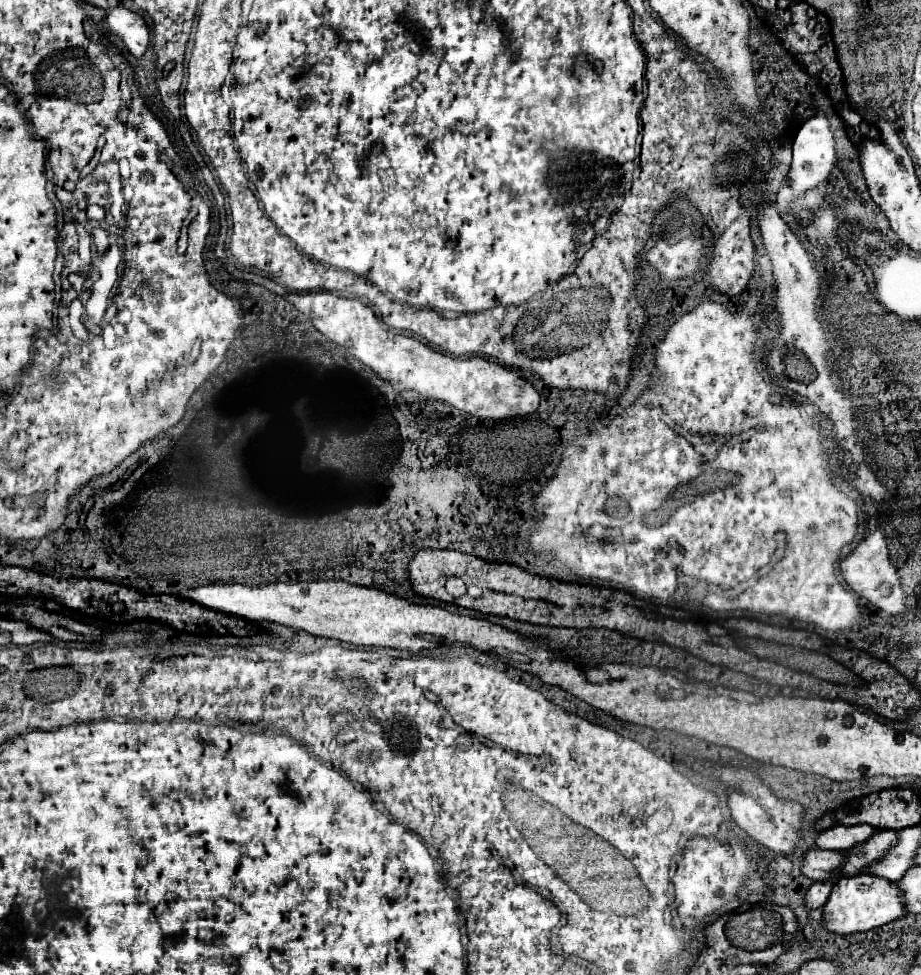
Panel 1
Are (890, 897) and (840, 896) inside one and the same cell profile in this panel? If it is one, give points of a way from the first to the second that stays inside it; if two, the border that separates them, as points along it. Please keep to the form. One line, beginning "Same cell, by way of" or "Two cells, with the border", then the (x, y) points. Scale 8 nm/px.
Same cell, by way of (865, 897)

